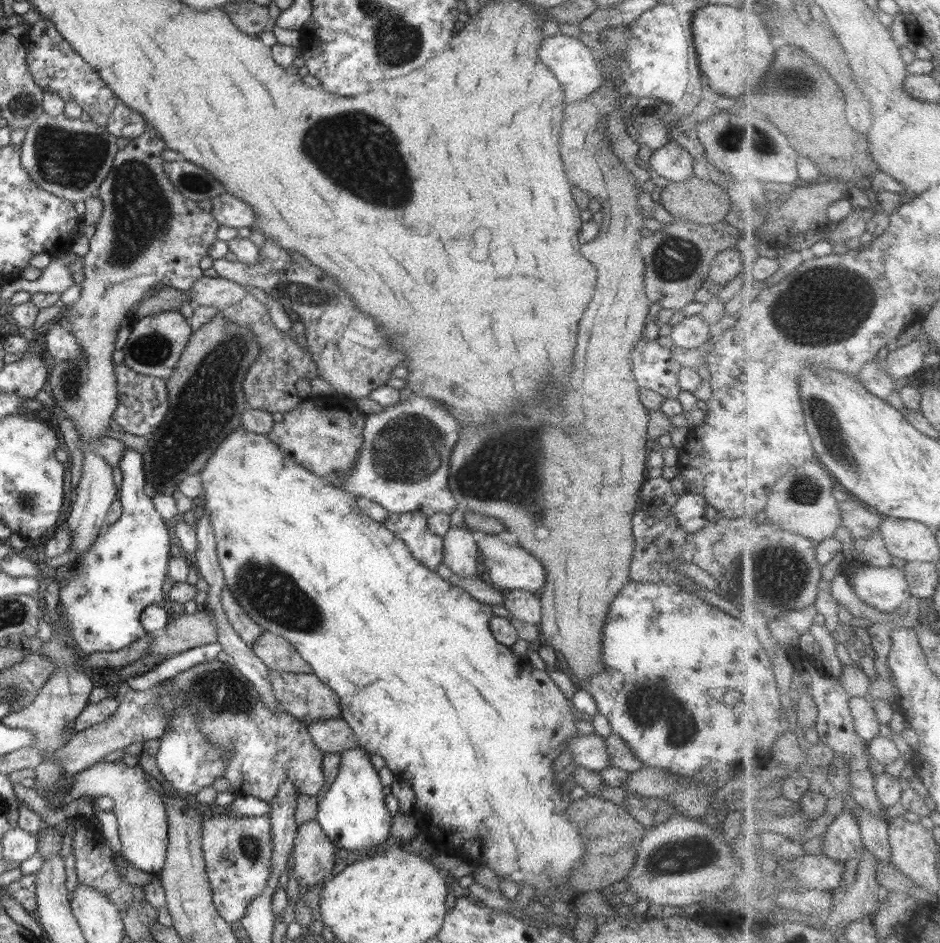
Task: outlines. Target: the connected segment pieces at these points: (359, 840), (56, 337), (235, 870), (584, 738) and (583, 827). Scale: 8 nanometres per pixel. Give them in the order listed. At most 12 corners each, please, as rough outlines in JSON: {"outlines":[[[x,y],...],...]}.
{"outlines":[[[357,746],[341,753],[316,822],[338,849],[388,838],[384,786]],[[55,319],[44,338],[56,362],[77,362],[83,354],[68,326]],[[207,815],[201,847],[228,925],[266,893],[270,815]],[[596,732],[572,735],[565,750],[576,766],[600,772],[611,765]],[[588,794],[565,815],[587,846],[572,892],[624,880],[648,829],[625,808]]]}

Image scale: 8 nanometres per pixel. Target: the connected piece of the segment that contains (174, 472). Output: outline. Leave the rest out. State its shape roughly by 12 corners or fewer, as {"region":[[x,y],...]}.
{"region":[[221,314],[193,331],[143,455],[172,494],[251,408],[260,347]]}

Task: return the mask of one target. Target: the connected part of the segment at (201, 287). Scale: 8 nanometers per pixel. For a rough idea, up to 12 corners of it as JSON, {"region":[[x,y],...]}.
{"region":[[204,275],[188,291],[194,306],[220,312],[247,295],[245,287]]}

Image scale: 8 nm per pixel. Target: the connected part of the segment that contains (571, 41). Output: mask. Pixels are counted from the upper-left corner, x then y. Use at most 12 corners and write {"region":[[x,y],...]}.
{"region":[[561,32],[538,59],[566,103],[596,92],[605,77],[596,54]]}

